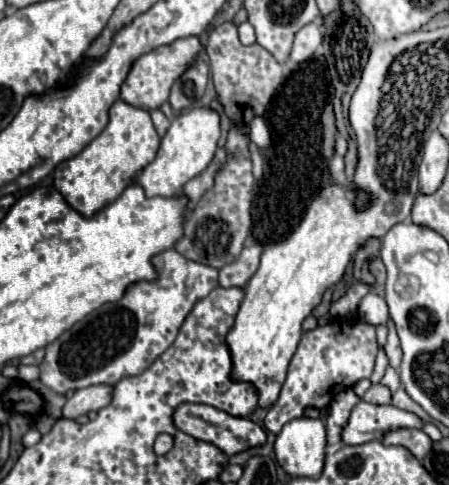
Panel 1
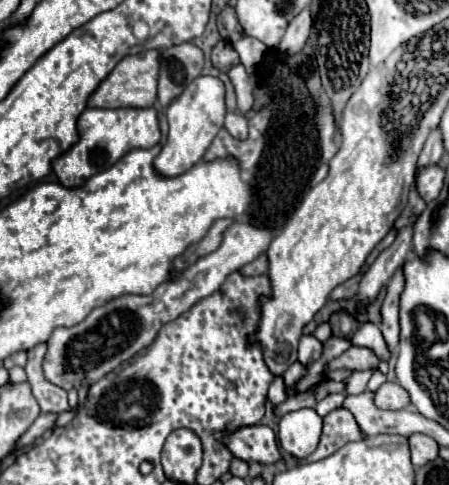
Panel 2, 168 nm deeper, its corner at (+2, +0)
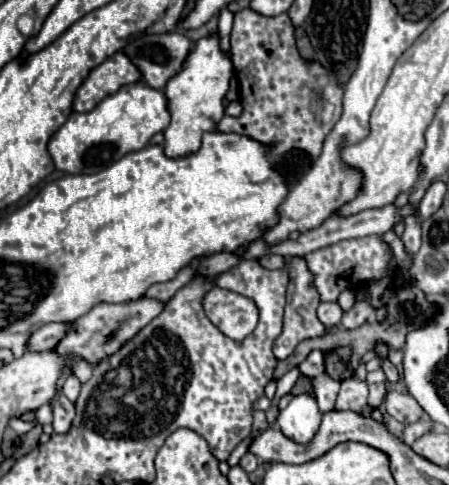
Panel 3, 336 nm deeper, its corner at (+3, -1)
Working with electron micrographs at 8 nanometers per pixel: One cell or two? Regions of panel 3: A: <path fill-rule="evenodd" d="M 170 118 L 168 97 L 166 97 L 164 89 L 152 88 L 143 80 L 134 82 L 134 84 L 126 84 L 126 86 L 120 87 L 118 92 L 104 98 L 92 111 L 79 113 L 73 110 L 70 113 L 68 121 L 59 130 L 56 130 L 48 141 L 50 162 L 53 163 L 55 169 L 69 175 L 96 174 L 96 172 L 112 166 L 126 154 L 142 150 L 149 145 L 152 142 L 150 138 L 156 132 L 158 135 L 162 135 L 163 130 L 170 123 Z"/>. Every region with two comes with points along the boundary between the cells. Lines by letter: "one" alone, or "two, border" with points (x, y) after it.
A: one

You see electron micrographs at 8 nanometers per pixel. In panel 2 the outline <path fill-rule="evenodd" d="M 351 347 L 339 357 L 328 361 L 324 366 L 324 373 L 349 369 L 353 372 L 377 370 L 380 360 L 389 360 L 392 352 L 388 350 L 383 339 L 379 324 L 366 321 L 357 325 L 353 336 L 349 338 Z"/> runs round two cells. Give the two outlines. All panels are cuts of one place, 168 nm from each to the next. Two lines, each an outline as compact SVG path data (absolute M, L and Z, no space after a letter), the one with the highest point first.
M366 321L357 325L356 331L349 339L352 344L371 349L379 360L388 361L392 357L393 353L388 350L377 323Z
M352 344L339 357L335 357L332 361L328 361L324 366L324 373L337 371L339 369L349 369L353 372L363 372L368 370L377 370L379 359L375 352L367 347Z

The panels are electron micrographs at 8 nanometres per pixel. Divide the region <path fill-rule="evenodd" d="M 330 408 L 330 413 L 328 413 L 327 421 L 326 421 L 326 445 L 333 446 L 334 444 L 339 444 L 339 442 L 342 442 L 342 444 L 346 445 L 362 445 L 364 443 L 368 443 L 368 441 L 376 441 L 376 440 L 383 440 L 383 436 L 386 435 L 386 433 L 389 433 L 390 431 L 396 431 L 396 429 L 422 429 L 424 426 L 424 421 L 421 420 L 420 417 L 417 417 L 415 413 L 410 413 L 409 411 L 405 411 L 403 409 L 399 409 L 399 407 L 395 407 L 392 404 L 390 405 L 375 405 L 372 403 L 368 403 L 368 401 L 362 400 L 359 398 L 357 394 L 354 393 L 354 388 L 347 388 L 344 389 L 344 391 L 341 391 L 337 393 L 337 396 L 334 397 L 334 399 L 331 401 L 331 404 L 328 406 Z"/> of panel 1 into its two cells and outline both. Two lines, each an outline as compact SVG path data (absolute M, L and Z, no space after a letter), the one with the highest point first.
M347 388L344 391L337 393L337 396L331 401L331 404L328 406L330 408L330 413L328 413L327 421L326 421L326 445L333 446L334 444L339 444L342 442L342 430L347 423L349 422L349 416L353 407L359 402L361 399L357 394L354 393L354 388Z
M357 402L342 430L342 444L362 445L368 441L383 440L383 436L396 429L422 429L424 421L415 413L390 405Z

